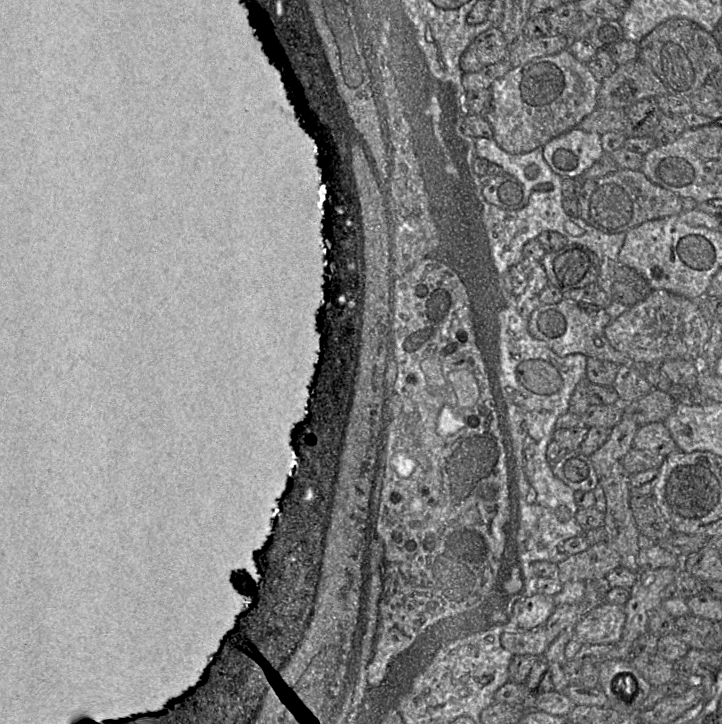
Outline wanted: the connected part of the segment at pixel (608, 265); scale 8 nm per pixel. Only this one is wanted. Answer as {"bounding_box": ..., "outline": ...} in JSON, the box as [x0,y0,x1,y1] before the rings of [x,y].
{"bounding_box":[596,260,653,307],"outline":[[[601,260],[596,284],[612,301],[628,307],[645,300],[653,291],[641,274],[616,260]]]}

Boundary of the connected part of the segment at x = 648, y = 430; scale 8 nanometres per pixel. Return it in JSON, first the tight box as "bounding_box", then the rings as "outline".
{"bounding_box":[633,422,678,457],"outline":[[[663,422],[639,426],[634,436],[633,448],[663,457],[678,451],[675,441]]]}

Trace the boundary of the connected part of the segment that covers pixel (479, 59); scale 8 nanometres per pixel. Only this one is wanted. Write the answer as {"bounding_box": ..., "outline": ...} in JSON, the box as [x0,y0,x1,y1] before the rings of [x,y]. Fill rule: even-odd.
{"bounding_box":[460,26,508,73],"outline":[[[492,26],[479,34],[460,57],[464,73],[477,72],[484,67],[507,59],[508,48],[498,26]]]}

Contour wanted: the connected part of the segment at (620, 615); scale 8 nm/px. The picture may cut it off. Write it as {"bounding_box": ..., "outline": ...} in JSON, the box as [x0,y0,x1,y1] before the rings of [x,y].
{"bounding_box":[573,603,626,644],"outline":[[[601,603],[574,627],[573,636],[582,644],[617,644],[626,620],[624,605]]]}

